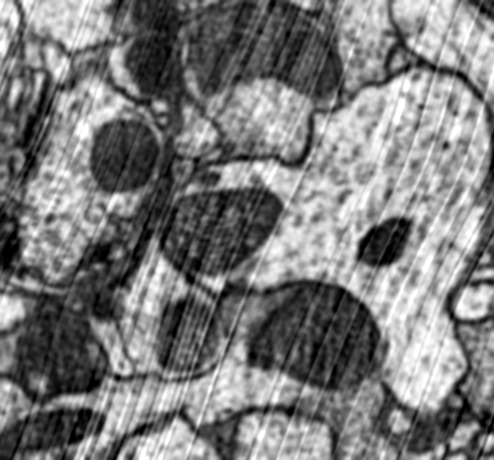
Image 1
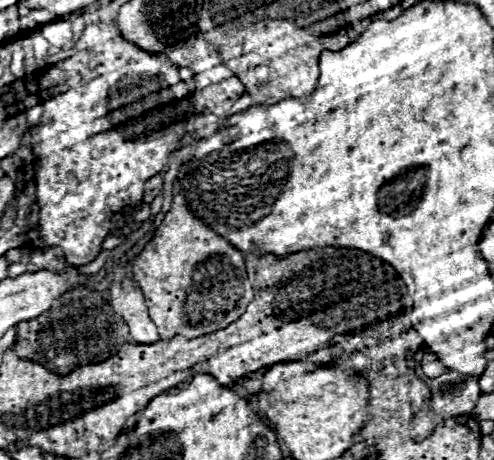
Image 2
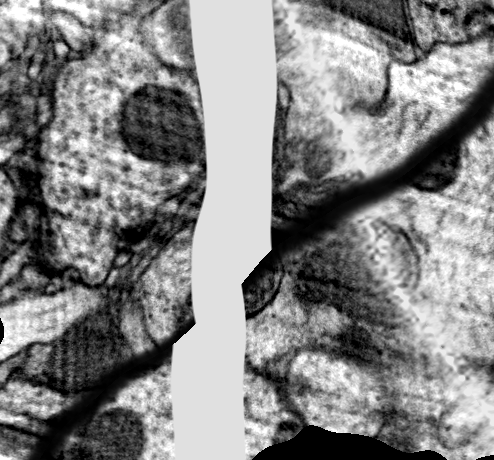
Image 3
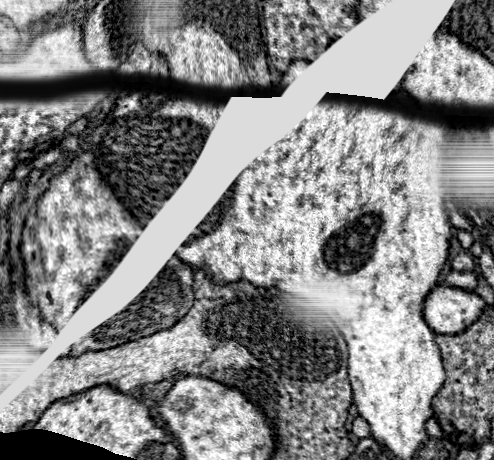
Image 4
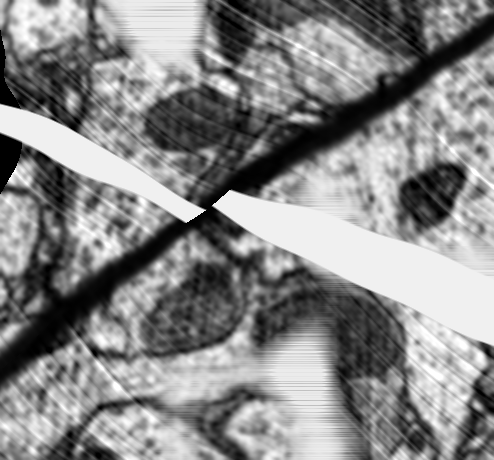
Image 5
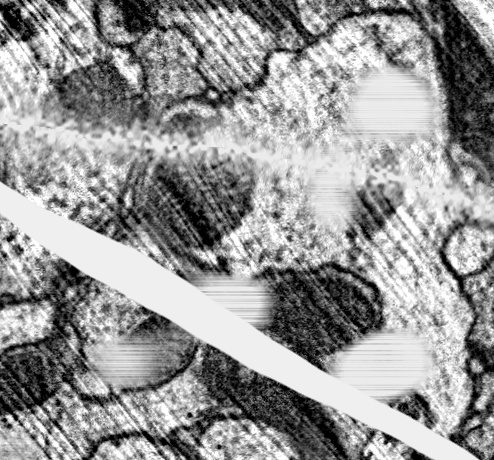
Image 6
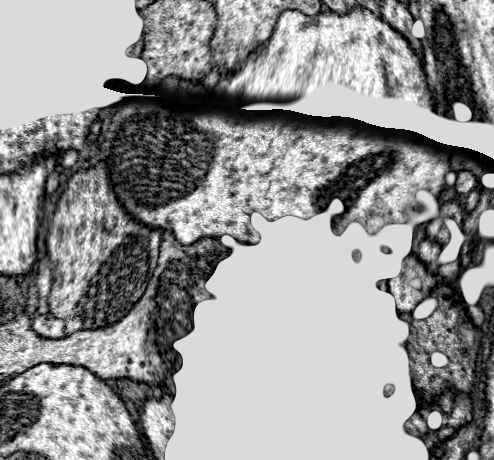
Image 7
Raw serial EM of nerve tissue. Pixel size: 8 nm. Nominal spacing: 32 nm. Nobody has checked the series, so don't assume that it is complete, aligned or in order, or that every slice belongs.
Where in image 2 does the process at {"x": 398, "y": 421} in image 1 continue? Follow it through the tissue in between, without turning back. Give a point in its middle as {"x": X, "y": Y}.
{"x": 432, "y": 368}

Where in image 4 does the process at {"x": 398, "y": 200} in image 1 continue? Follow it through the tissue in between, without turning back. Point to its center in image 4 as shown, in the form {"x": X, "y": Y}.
{"x": 343, "y": 202}

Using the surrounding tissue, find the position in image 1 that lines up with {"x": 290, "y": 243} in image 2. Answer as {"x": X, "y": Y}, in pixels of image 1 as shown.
{"x": 271, "y": 284}

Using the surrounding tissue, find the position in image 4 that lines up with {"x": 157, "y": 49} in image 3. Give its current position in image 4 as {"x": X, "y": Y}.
{"x": 86, "y": 54}

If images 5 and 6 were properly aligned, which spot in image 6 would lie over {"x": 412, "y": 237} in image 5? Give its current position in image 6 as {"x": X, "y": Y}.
{"x": 361, "y": 246}

